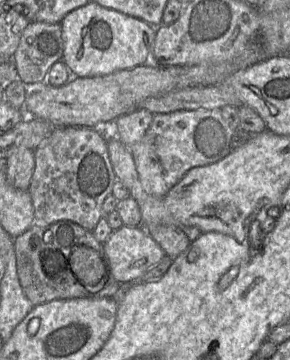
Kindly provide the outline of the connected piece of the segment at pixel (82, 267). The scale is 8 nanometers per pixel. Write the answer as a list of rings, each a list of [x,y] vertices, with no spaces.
[[[77,246],[70,256],[70,265],[75,276],[84,285],[98,284],[106,272],[99,253],[86,246]]]

